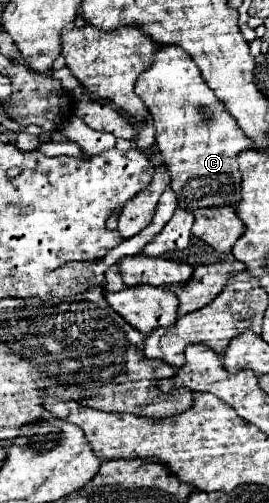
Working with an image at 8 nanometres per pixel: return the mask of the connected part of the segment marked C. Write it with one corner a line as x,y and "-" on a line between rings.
161,47
153,65
139,75
135,93
153,117
155,141
163,155
163,165
171,173
169,187
175,191
179,207
189,213
203,207
235,207
241,185
237,155
253,143
225,113
193,59
181,47

